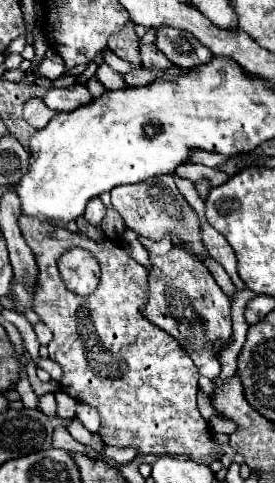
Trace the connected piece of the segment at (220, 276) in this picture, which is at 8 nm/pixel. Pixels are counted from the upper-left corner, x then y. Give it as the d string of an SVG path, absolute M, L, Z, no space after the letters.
M206 257L204 259L204 263L208 267L209 271L211 272L223 292L228 297L233 297L236 292L236 288L221 264L209 257Z

